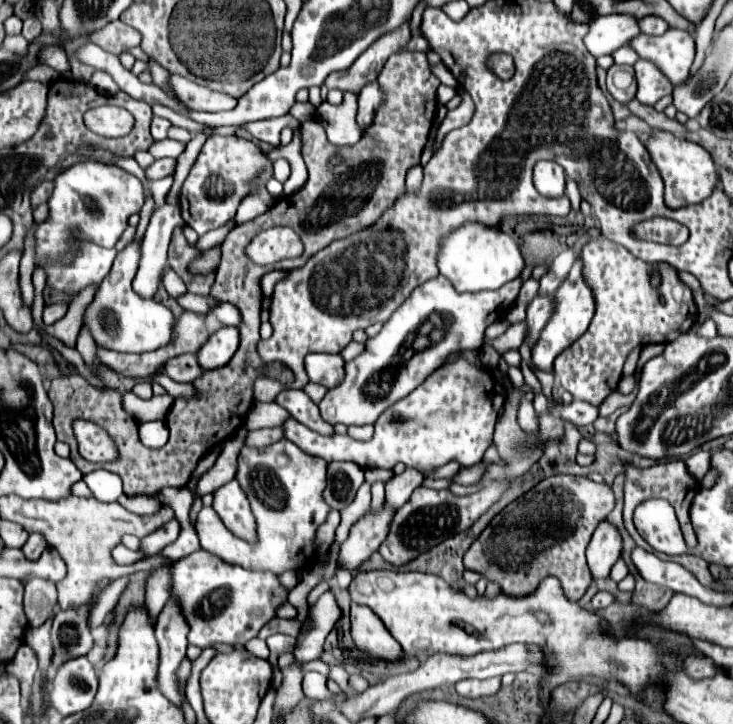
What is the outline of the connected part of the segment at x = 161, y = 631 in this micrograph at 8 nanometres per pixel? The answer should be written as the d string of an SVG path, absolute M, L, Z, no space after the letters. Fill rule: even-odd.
M168 601L156 621L156 639L160 645L160 669L158 687L178 707L182 707L182 695L178 691L176 671L186 657L186 635L190 627L182 621L182 611L176 601Z

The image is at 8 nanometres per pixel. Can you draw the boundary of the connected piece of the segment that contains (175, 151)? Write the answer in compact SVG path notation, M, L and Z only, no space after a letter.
M162 139L162 141L154 141L152 147L148 149L148 153L154 157L154 159L160 159L160 157L178 157L182 151L184 151L186 145L178 143L178 141L172 141L172 139Z

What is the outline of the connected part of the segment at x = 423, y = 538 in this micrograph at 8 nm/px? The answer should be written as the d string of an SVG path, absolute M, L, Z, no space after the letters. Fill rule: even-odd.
M490 481L474 495L466 495L466 497L458 497L450 491L434 491L426 487L414 489L412 497L396 511L390 533L378 549L380 555L396 567L408 563L410 559L416 559L418 555L426 553L430 547L442 543L446 537L452 537L454 533L466 531L470 525L474 525L474 521L478 521L478 517L482 517L482 513L486 513L506 493L510 483L512 481Z

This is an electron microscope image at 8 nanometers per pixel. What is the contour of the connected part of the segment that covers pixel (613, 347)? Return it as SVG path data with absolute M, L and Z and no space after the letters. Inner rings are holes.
M604 237L586 243L580 255L584 259L584 277L594 291L598 309L588 331L574 341L570 349L564 349L556 357L554 377L574 395L574 399L582 399L598 407L608 397L608 391L618 389L622 365L628 353L638 345L668 343L686 333L698 319L698 307L690 287L682 283L678 279L678 271L666 263L644 263L622 245L606 241ZM652 271L662 275L658 289L652 289L650 285Z

